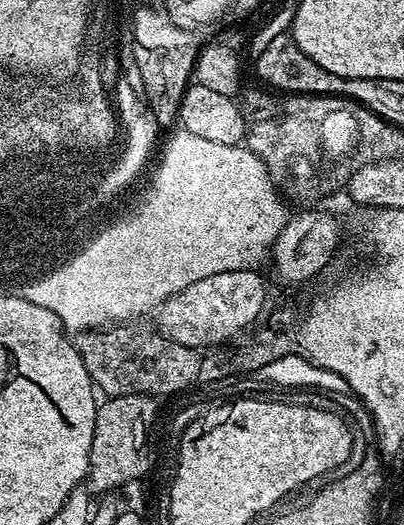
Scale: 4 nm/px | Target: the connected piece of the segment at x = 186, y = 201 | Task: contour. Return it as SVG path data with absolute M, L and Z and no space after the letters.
M181 132L174 133L166 141L166 146L162 149L162 162L158 165L158 170L154 173L154 182L150 185L150 194L146 197L146 202L139 207L138 210L131 212L124 219L124 223L110 230L110 234L99 237L92 246L92 251L88 251L84 255L84 259L78 260L78 269L82 273L72 275L70 271L62 271L62 274L46 279L44 291L34 289L32 293L32 303L37 301L46 301L48 311L52 311L52 315L56 315L60 319L62 328L71 334L77 335L87 331L98 331L103 327L110 327L113 321L126 321L129 317L138 317L141 313L157 310L162 302L173 297L175 293L179 293L182 289L187 289L191 284L194 276L201 275L220 275L224 271L240 271L241 269L249 269L251 267L261 266L261 261L267 260L268 254L274 248L274 241L280 235L280 231L285 227L288 220L288 212L286 213L286 205L278 198L280 189L275 184L273 178L270 177L266 165L257 155L255 155L247 147L242 145L225 145L224 143L212 143L208 139L200 139L183 135Z

